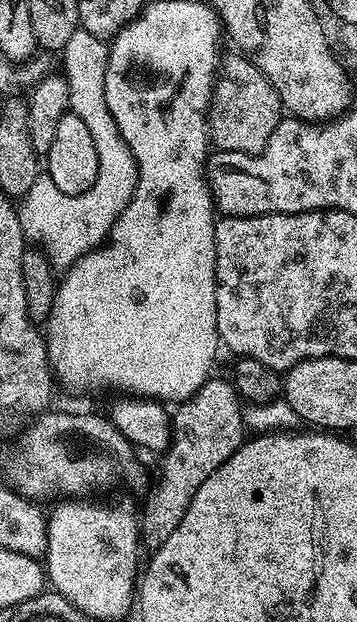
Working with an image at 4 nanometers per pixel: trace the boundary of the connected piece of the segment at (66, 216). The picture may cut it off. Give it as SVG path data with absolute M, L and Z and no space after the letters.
M78 29L75 33L71 33L71 37L67 40L63 58L65 58L63 74L69 86L69 109L72 115L83 121L83 125L87 125L87 129L91 129L91 137L95 140L95 149L99 153L99 173L95 177L95 185L91 185L87 193L78 195L59 193L59 189L55 189L55 181L51 181L48 177L38 177L31 185L31 189L27 189L27 193L21 196L17 207L19 225L23 229L26 240L44 251L50 263L61 273L68 272L78 259L84 259L88 251L98 250L101 244L108 240L110 229L117 226L118 217L125 212L125 207L136 193L139 178L139 165L127 141L119 133L119 125L115 117L111 117L111 109L107 105L105 96L109 43L83 29Z

